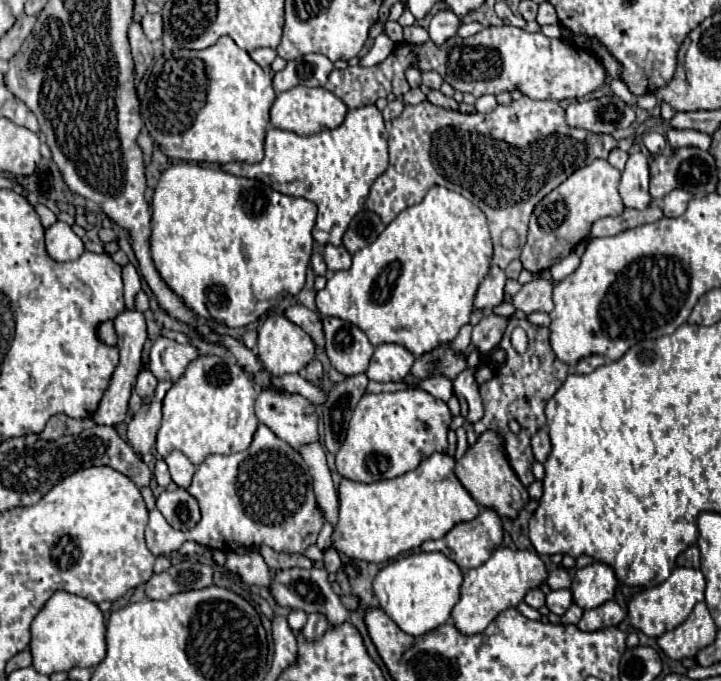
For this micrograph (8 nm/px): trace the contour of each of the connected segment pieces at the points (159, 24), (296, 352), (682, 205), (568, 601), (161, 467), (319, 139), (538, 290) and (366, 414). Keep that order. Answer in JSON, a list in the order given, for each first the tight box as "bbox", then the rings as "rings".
[{"bbox":[141,14,163,42],"rings":[[[147,14],[143,20],[141,20],[141,26],[147,34],[147,38],[151,42],[155,40],[161,40],[161,32],[163,32],[163,20],[161,20],[161,14]]]},{"bbox":[257,316,315,376],"rings":[[[269,316],[259,328],[257,352],[273,376],[301,372],[315,358],[315,342],[285,316]]]},{"bbox":[663,190,693,218],"rings":[[[673,190],[663,198],[663,214],[665,218],[677,218],[687,210],[687,204],[693,196],[685,190]]]},{"bbox":[547,590,573,616],"rings":[[[555,590],[547,596],[547,608],[557,616],[563,616],[571,604],[573,604],[573,596],[569,590]]]},{"bbox":[155,460,171,488],"rings":[[[157,460],[157,464],[155,464],[155,480],[157,480],[157,484],[161,484],[163,488],[171,482],[171,476],[169,476],[169,470],[167,470],[167,464],[163,462],[163,460]]]},{"bbox":[223,106,389,246],"rings":[[[363,106],[349,110],[339,128],[323,130],[313,136],[299,136],[271,126],[267,130],[265,158],[261,162],[229,162],[223,170],[235,176],[257,178],[281,194],[303,196],[315,202],[319,208],[313,228],[315,242],[341,246],[341,238],[353,216],[361,212],[373,180],[389,166],[387,136],[381,112],[375,106]]]},{"bbox":[513,278,553,314],"rings":[[[537,278],[529,284],[525,284],[515,296],[513,296],[513,306],[517,310],[523,310],[525,314],[533,312],[551,312],[553,310],[553,300],[551,300],[551,282]]]},{"bbox":[337,388,449,484],"rings":[[[421,388],[365,394],[351,416],[345,444],[337,452],[337,472],[343,478],[365,484],[397,478],[417,468],[433,452],[447,450],[449,422],[447,404]]]}]

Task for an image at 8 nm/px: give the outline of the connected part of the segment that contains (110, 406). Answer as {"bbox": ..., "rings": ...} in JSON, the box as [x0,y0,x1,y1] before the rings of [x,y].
{"bbox":[93,310,147,426],"rings":[[[123,310],[115,320],[115,330],[117,330],[117,336],[119,336],[119,342],[117,342],[117,348],[119,348],[119,364],[113,372],[113,378],[111,378],[111,384],[97,408],[97,412],[93,414],[93,420],[97,424],[107,424],[107,426],[115,426],[119,422],[123,422],[125,418],[125,412],[127,412],[127,402],[129,402],[129,396],[131,396],[131,388],[135,384],[135,378],[139,374],[139,368],[141,368],[141,352],[143,352],[143,344],[147,340],[147,326],[145,326],[145,318],[139,310]]]}

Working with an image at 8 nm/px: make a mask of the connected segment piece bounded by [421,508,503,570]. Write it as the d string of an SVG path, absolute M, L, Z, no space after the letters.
M483 510L475 520L471 522L461 522L457 524L449 534L445 534L441 540L427 540L421 544L423 552L443 552L447 558L451 558L455 564L459 564L461 570L471 570L481 566L493 552L495 546L499 546L503 540L503 526L501 518L493 510Z

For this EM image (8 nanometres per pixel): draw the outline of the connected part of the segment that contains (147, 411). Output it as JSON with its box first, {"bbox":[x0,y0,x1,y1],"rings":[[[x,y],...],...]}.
{"bbox":[127,396,161,454],"rings":[[[145,396],[139,412],[133,416],[127,428],[127,438],[137,454],[149,454],[155,444],[157,428],[161,426],[161,402],[153,396]]]}

